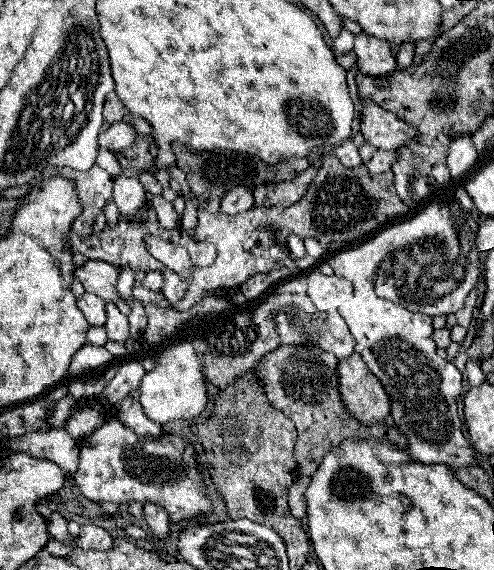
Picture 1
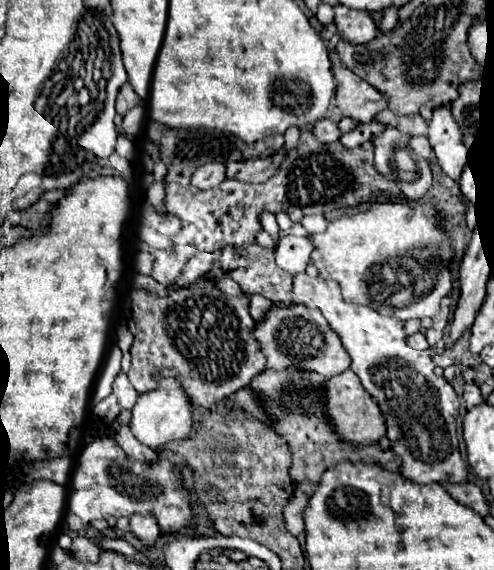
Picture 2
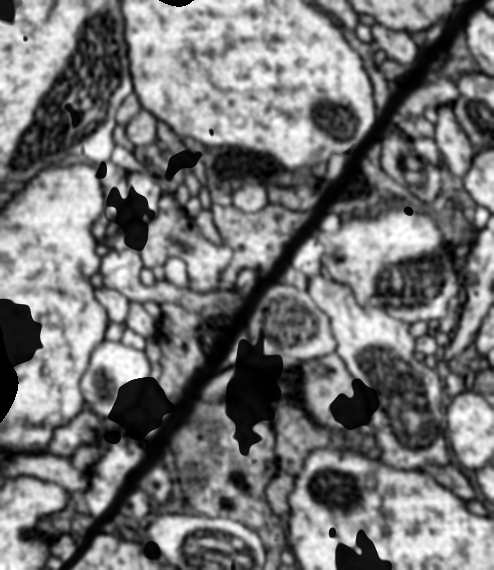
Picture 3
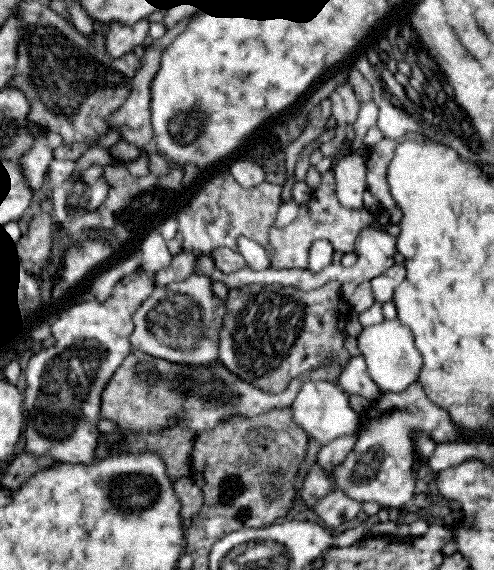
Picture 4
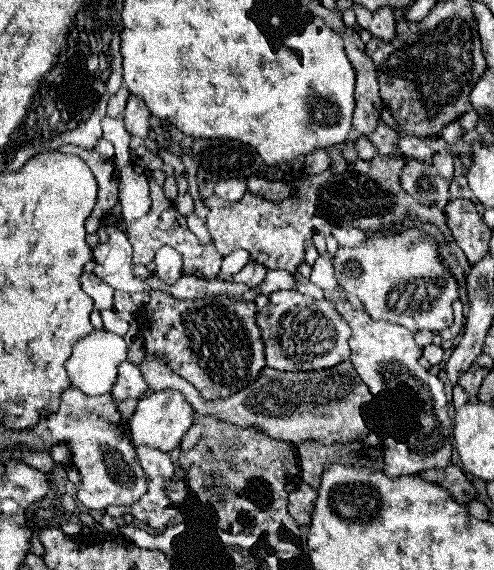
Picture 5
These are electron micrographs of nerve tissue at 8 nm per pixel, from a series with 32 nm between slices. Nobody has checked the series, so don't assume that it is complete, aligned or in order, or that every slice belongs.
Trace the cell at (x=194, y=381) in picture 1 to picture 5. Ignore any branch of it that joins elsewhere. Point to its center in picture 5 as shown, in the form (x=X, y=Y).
(x=160, y=421)

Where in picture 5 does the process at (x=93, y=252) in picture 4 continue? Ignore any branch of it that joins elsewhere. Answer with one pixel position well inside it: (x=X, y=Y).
(x=399, y=279)

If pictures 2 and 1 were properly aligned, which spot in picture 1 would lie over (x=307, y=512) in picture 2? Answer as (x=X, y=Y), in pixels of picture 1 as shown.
(x=310, y=493)

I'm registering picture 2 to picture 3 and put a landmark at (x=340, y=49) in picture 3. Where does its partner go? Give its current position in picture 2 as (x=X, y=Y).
(x=301, y=26)

